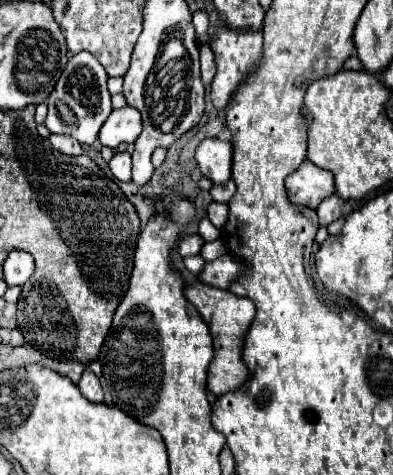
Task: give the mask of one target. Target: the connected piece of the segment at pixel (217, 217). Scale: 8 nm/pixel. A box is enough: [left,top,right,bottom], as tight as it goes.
[208,202,228,230]

